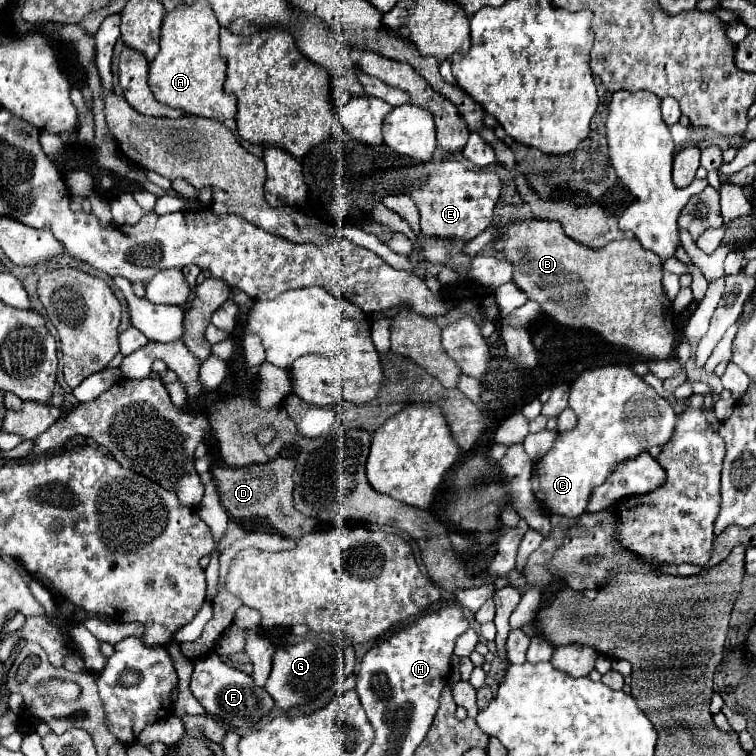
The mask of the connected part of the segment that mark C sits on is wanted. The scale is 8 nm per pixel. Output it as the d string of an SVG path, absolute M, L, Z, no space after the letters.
M601 366L593 370L585 370L573 384L569 392L569 408L577 414L577 426L575 432L559 434L553 448L539 460L537 470L539 476L533 478L533 492L535 498L543 504L543 508L553 510L555 514L563 516L579 516L587 508L589 494L595 486L603 484L607 476L623 462L637 458L641 452L653 448L653 446L665 446L673 432L677 414L671 408L671 404L661 398L649 384L643 382L639 374L633 372L631 366Z

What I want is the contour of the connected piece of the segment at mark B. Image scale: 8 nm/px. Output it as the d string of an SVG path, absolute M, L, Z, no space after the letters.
M537 218L507 224L503 228L503 236L507 236L507 244L493 244L495 250L503 252L505 258L513 264L515 270L513 282L517 282L519 288L523 286L523 292L527 292L529 300L539 302L543 312L547 312L563 326L595 330L607 342L629 348L635 354L641 354L647 360L649 370L661 380L681 372L679 362L675 362L673 358L673 344L675 344L673 308L671 308L671 300L667 298L661 286L663 264L655 252L641 248L639 240L635 238L615 240L603 248L589 248L571 240L563 232L559 222L547 222Z

